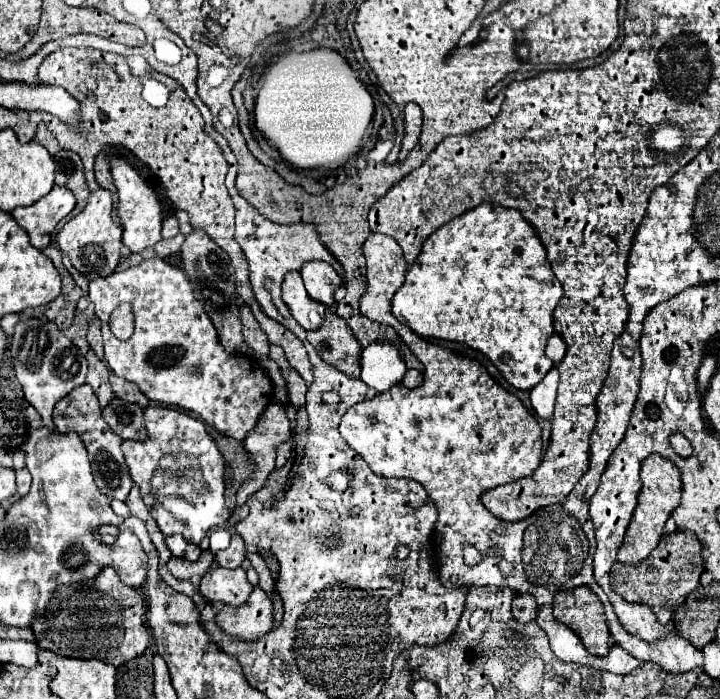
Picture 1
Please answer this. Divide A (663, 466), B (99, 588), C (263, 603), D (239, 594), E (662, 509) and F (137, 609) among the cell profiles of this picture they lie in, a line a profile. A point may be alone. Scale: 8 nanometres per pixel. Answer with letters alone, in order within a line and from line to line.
A E
B F
C
D

